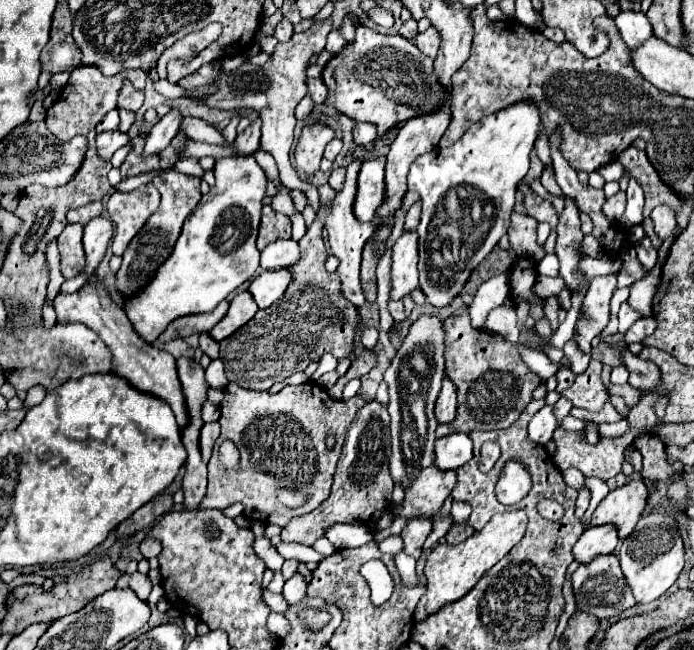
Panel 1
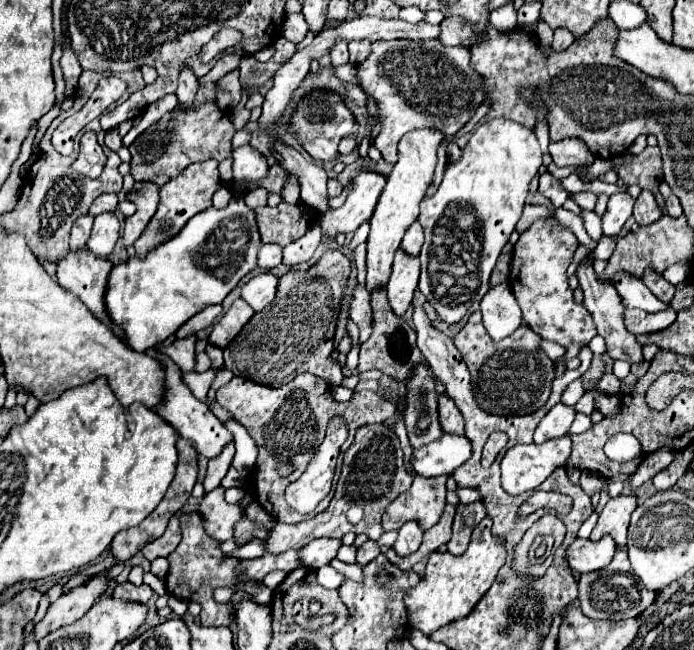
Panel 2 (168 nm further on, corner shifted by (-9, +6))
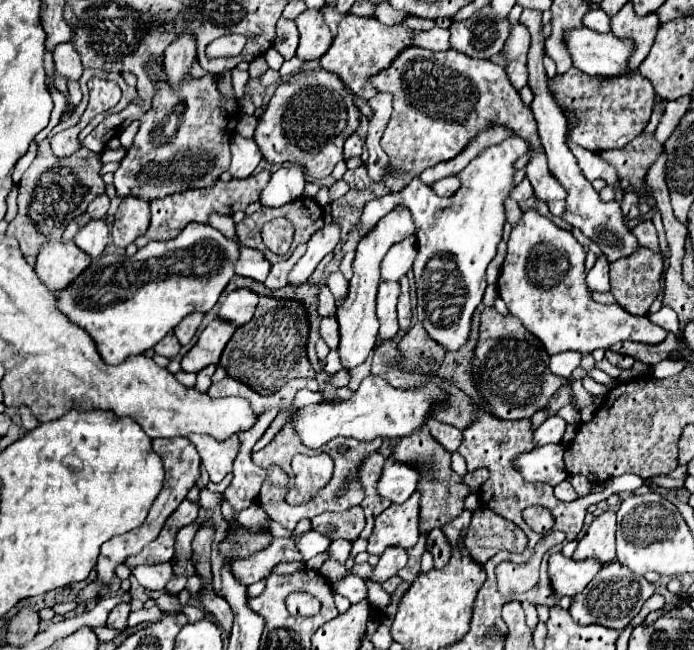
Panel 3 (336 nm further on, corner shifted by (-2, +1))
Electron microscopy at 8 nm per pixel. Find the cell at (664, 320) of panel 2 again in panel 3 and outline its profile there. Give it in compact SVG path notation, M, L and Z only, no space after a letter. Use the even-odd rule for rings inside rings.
M526 210L518 226L512 228L506 262L502 264L502 274L498 278L498 294L506 302L510 314L516 316L522 322L522 326L544 344L546 352L550 354L566 352L566 350L592 352L600 346L612 346L620 340L660 344L666 338L666 330L652 324L646 316L634 316L618 304L606 306L594 302L584 278L586 278L584 250L582 244L572 236L572 232L558 228L550 218L538 214L536 210Z

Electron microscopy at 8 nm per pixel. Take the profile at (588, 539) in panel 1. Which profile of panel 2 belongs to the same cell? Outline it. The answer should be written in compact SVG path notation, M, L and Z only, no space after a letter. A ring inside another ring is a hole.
M603 537L597 543L589 539L575 539L567 547L567 563L575 575L599 571L611 563L615 549L617 547L611 537Z

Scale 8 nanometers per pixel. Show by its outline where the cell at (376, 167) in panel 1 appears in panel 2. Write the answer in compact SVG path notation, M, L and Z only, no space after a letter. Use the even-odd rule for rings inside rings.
M361 171L353 179L353 189L349 191L347 201L339 209L329 209L321 215L319 225L321 233L329 239L335 239L337 233L353 233L363 221L369 221L381 189L385 187L385 177L371 171Z

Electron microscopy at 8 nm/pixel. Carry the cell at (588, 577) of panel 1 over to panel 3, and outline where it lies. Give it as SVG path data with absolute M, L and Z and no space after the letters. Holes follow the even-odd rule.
M610 562L602 566L602 570L596 574L590 586L586 586L582 594L576 594L572 598L570 614L578 624L602 624L606 628L620 630L630 624L630 620L640 612L642 604L652 596L652 592L654 592L654 586L646 578L634 576L620 562Z

